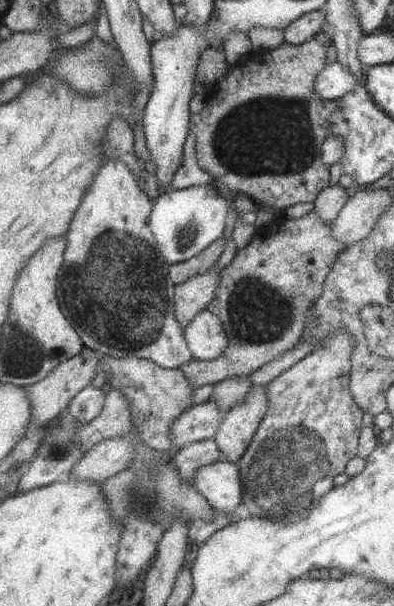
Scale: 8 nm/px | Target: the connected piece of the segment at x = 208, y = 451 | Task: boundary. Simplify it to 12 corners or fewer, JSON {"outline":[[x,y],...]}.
{"outline":[[213,438],[186,444],[171,463],[186,483],[221,459]]}

